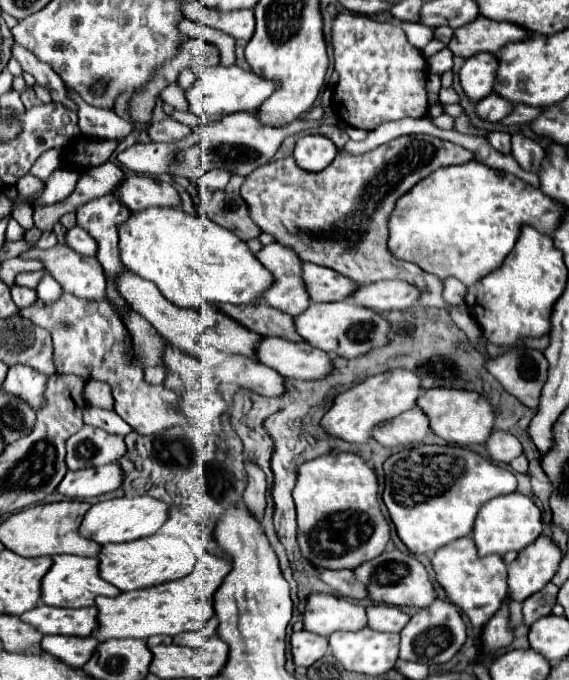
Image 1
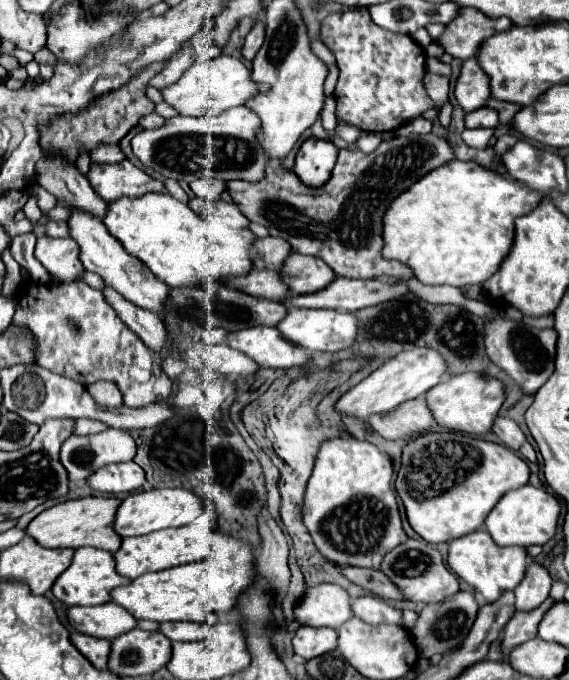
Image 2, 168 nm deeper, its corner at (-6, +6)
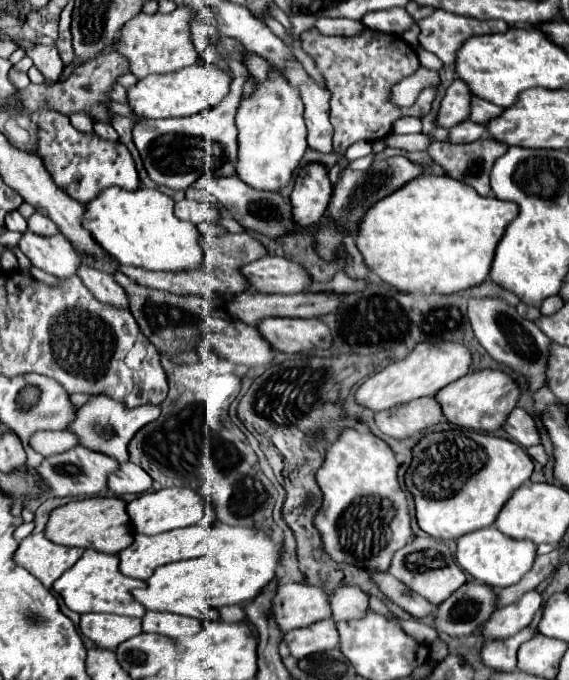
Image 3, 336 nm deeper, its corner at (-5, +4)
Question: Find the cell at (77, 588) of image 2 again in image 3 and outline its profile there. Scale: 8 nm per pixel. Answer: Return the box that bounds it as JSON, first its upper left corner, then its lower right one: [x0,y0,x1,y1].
[52,550,146,618]

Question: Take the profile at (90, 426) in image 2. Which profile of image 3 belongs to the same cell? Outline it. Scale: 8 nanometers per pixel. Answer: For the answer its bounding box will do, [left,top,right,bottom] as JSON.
[28,430,78,458]

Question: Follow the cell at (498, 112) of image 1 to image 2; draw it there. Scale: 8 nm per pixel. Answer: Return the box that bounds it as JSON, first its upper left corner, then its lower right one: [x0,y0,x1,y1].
[465,106,497,128]

